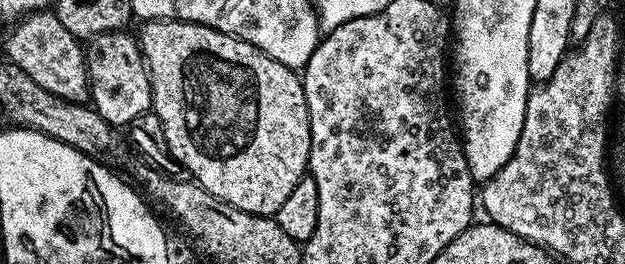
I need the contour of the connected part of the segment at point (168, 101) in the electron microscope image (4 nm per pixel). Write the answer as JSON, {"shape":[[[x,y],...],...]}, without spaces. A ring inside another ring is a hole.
{"shape":[[[147,21],[140,28],[139,44],[149,70],[149,86],[153,96],[151,109],[152,112],[159,115],[159,119],[163,123],[163,135],[167,135],[167,147],[171,147],[173,158],[181,164],[182,170],[192,180],[203,186],[207,192],[215,195],[220,201],[227,202],[228,205],[239,211],[254,213],[257,217],[276,215],[279,207],[283,207],[287,195],[291,195],[295,183],[299,183],[299,179],[306,177],[309,167],[311,123],[309,122],[305,86],[302,78],[283,63],[271,59],[262,49],[256,49],[255,46],[243,39],[220,33],[206,25],[196,25],[190,21]]]}

